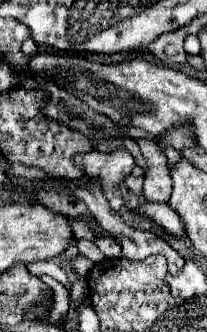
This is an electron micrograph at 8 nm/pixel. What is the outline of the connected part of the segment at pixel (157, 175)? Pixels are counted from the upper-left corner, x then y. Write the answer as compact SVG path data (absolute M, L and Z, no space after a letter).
M138 139L138 147L146 159L144 197L154 203L168 203L172 193L172 177L168 171L166 155L150 139Z

